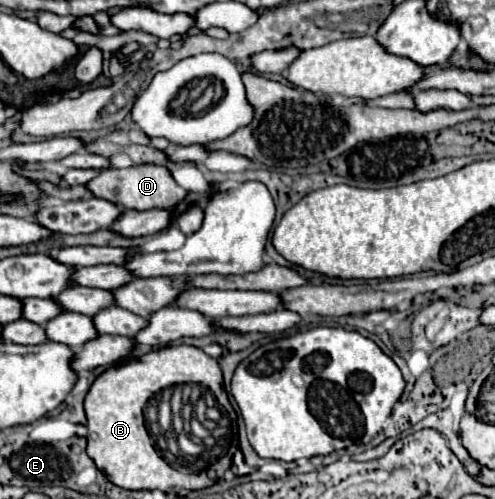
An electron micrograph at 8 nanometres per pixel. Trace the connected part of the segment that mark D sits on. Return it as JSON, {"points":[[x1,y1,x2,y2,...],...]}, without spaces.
{"points":[[151,163,133,165,133,167,127,167,127,169,103,169,95,179,91,179,87,183,87,189,95,197,113,199,113,203,121,203,123,207,137,209,137,211,155,209,155,207,171,209,175,203,179,203,187,195,187,191,175,183,175,179,171,177,167,167,151,165]]}

